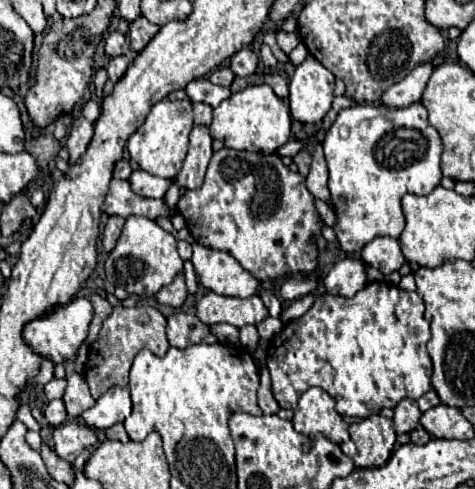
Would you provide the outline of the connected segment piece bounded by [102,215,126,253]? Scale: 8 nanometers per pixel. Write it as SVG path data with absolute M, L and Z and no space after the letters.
M112 215L112 217L108 219L108 223L106 223L106 227L104 227L104 235L102 235L102 245L104 245L106 253L110 253L110 251L114 249L116 241L118 241L118 237L120 237L120 231L122 231L122 227L124 227L124 223L126 223L126 219L124 219L124 217L118 217L118 215Z

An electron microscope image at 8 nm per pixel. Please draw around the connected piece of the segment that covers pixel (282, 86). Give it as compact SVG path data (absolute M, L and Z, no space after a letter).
M276 73L266 75L266 83L274 89L274 93L276 93L280 99L286 99L286 97L288 97L288 83L286 83L280 75L276 75Z

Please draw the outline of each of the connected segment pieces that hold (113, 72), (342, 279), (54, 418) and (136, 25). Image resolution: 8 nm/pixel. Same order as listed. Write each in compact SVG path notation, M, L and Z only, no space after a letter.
M118 55L118 57L110 59L110 63L108 63L108 77L110 77L110 81L116 83L124 75L126 67L128 67L128 59L124 55Z
M360 259L338 261L324 277L324 289L330 295L342 297L354 297L362 287L366 287L366 283L366 265Z
M62 399L50 401L50 403L48 403L48 407L44 409L44 417L46 417L46 421L48 421L52 427L62 425L62 423L68 419L68 413L66 413L66 409L64 409Z
M138 17L130 23L130 31L128 31L128 37L130 37L130 45L134 51L140 51L148 45L148 41L158 33L158 25L150 23L146 17Z

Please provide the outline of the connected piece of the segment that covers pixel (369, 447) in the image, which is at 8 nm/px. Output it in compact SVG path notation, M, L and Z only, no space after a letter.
M370 415L349 426L350 439L340 445L358 468L382 467L396 445L392 419Z

